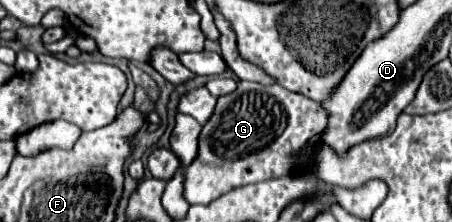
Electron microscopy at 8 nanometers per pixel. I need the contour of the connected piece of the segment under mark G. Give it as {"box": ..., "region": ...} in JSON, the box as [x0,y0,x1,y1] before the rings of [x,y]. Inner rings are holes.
{"box":[184,81,326,205],"region":[[[240,81],[234,93],[218,99],[212,121],[202,127],[198,155],[210,155],[210,163],[196,159],[184,169],[184,199],[190,205],[208,205],[236,187],[294,173],[298,161],[292,153],[310,137],[320,135],[324,125],[326,113],[318,101],[280,85],[264,87],[260,83]]]}

